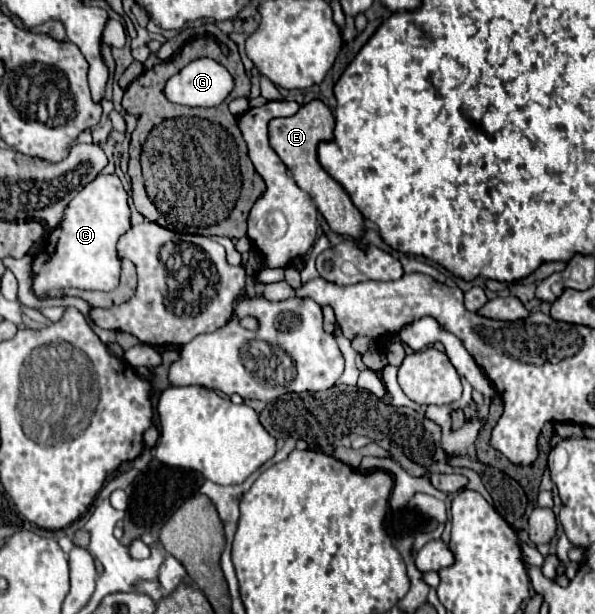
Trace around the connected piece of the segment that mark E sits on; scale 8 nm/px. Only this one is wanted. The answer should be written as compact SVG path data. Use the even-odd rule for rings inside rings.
M313 99L305 105L301 105L299 111L291 117L271 119L269 121L269 143L275 149L275 153L281 157L281 161L287 165L287 169L293 173L297 185L311 195L313 203L317 205L321 215L327 219L331 229L335 229L337 233L347 233L351 237L359 237L359 233L363 229L361 213L355 209L355 205L351 203L345 189L317 161L317 143L333 139L333 127L335 127L335 119L331 115L331 109L323 101Z

